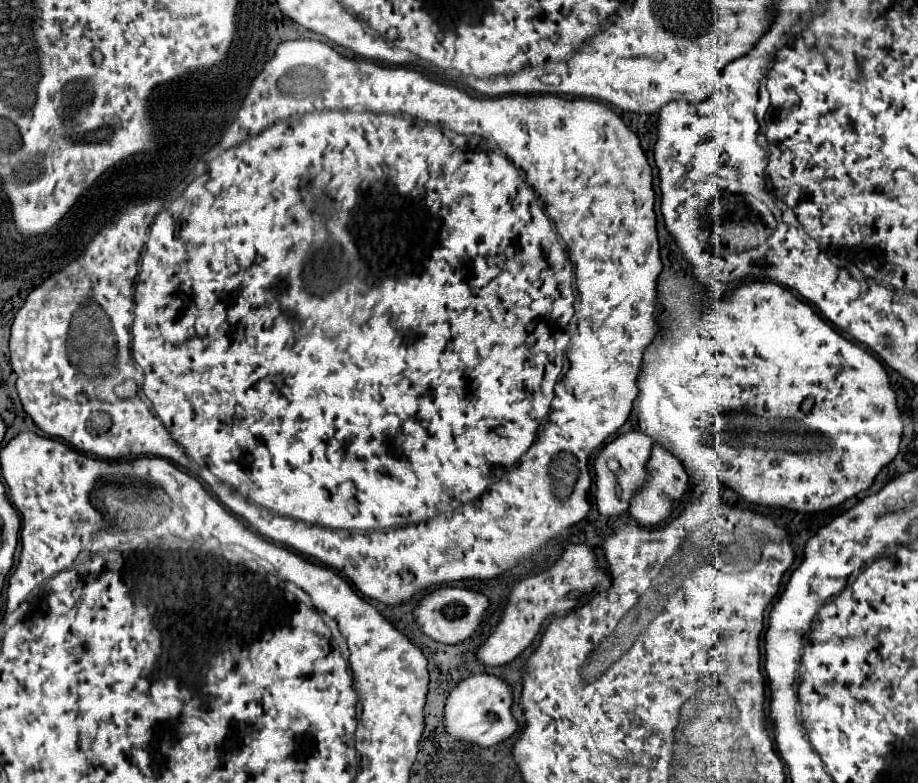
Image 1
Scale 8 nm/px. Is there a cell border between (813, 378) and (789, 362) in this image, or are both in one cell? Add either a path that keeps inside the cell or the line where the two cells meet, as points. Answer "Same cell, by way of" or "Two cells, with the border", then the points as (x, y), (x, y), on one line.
Same cell, by way of (789, 364)

